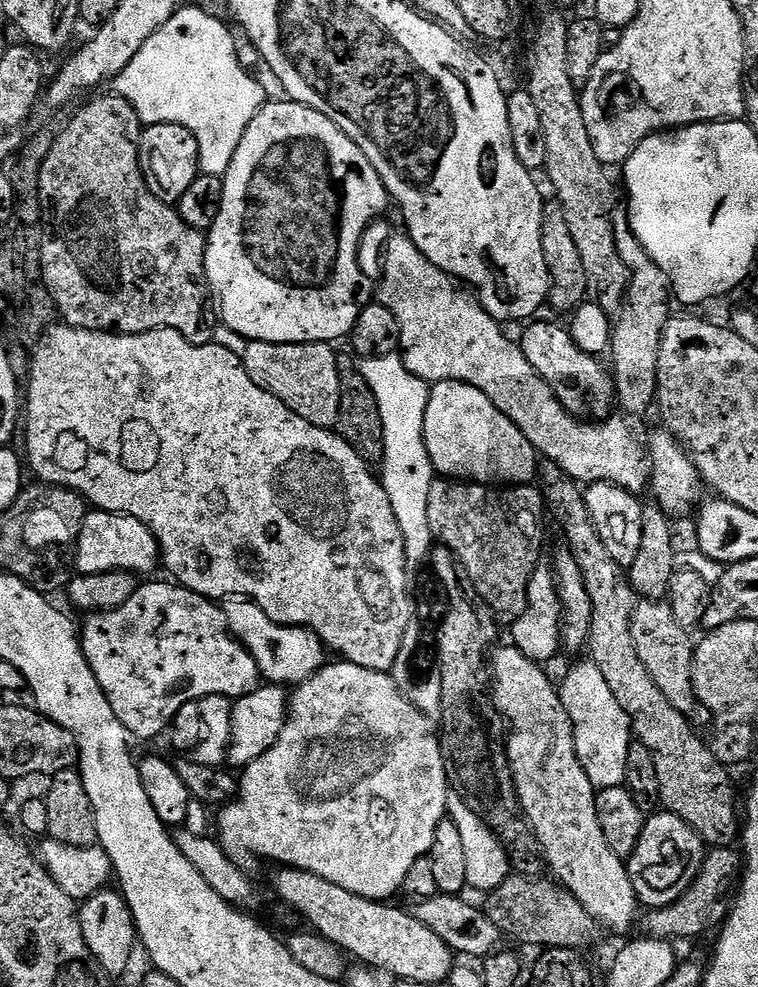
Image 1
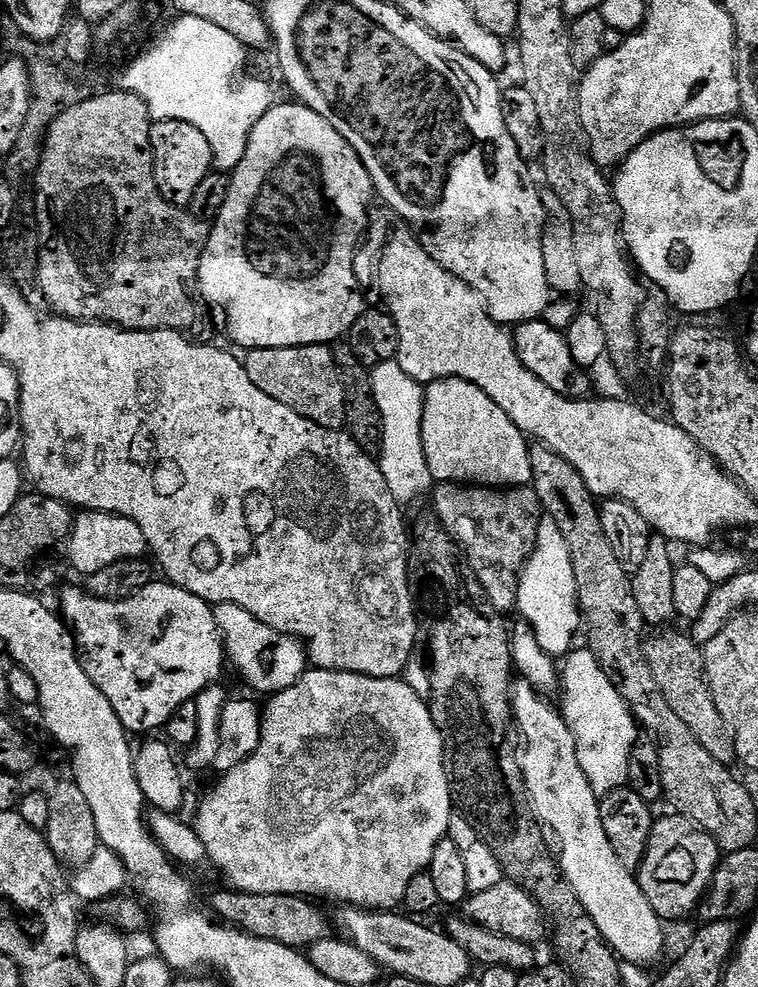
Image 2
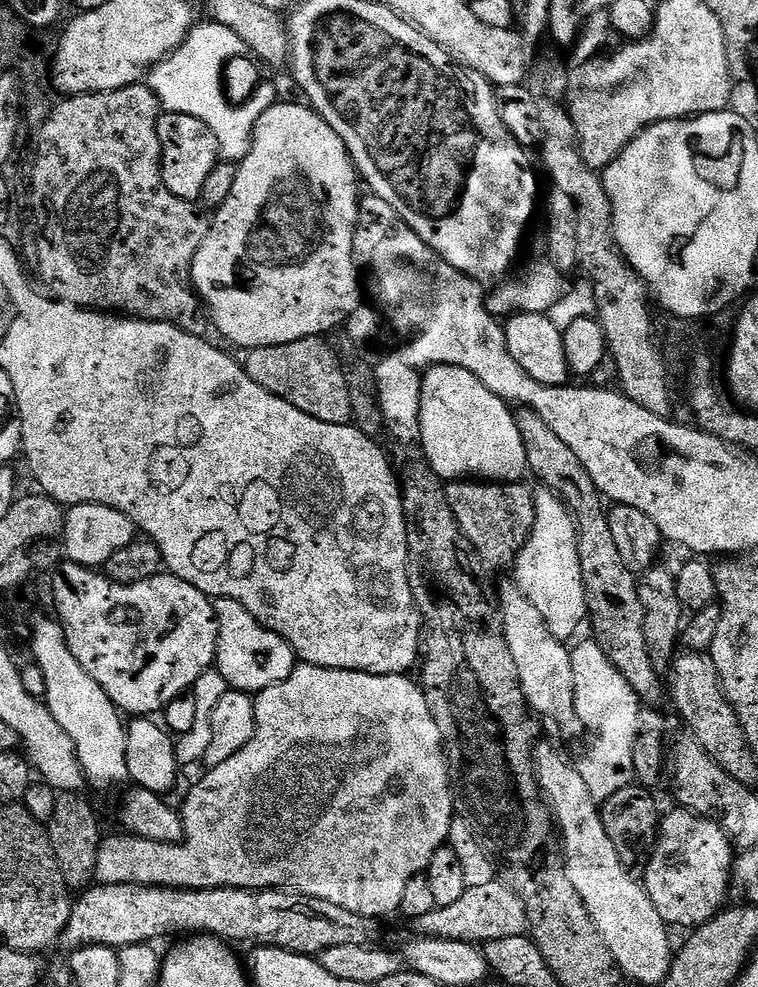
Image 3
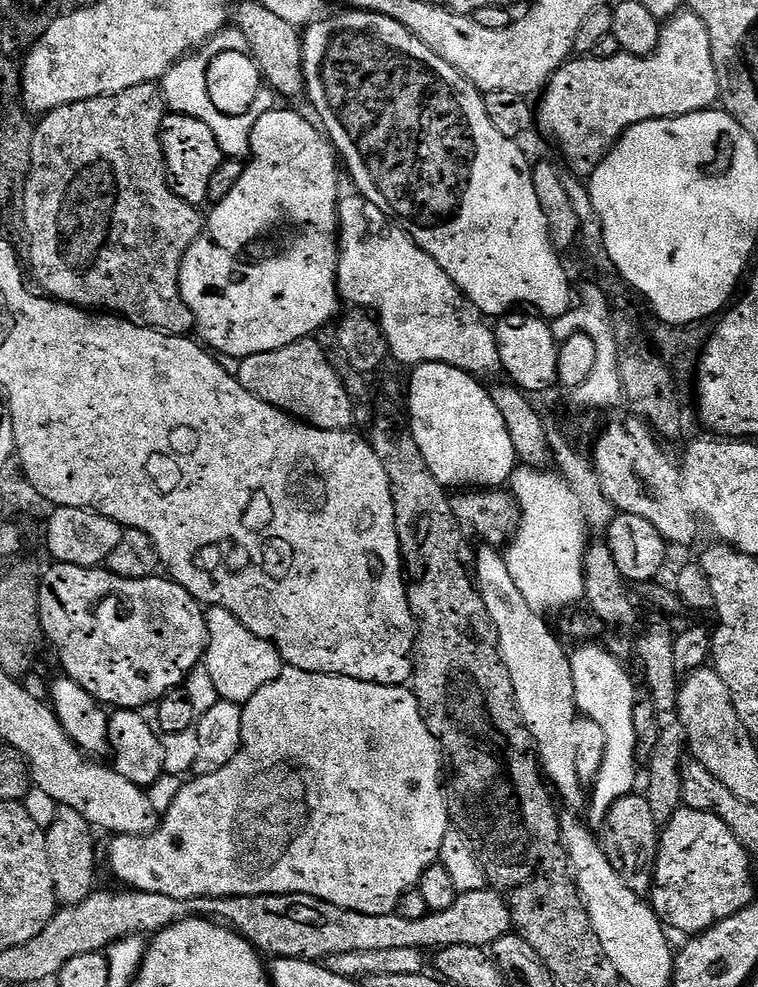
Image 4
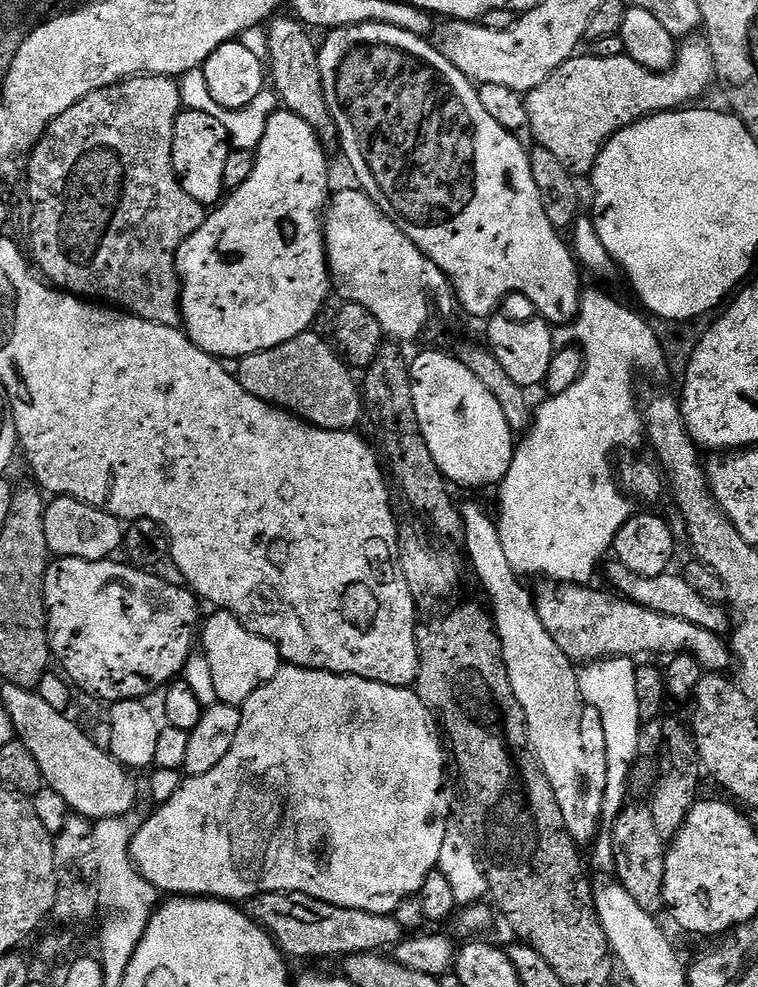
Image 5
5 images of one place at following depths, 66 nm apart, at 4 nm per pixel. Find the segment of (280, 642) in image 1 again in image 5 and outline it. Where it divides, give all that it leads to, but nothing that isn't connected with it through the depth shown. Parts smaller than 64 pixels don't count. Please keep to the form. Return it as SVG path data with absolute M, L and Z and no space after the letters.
M216 610L211 614L213 616L209 620L207 617L202 624L202 651L210 662L210 674L214 677L217 701L221 704L242 706L246 702L246 698L250 698L250 694L254 694L254 690L258 690L263 684L270 682L270 678L274 678L274 674L278 674L278 670L282 667L280 651L272 645L271 640L246 630L246 626L242 626L242 622L238 622L236 616L223 610Z

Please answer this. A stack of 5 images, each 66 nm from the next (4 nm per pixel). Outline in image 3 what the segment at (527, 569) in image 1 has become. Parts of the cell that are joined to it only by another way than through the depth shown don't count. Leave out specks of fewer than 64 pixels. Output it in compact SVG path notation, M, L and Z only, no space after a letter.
M448 482L444 484L444 498L448 503L460 535L470 547L476 551L476 556L488 568L511 569L516 563L522 546L532 537L532 527L536 517L536 497L533 489L527 488L527 483L517 482Z

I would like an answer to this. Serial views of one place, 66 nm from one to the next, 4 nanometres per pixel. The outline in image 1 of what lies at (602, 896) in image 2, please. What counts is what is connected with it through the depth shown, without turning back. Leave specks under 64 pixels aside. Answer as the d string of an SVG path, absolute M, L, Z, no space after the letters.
M515 646L497 647L490 656L490 691L505 725L510 729L506 736L506 751L510 770L514 778L516 793L520 799L520 809L528 822L536 843L542 849L542 856L548 859L552 867L551 875L563 887L571 892L574 898L587 912L596 919L597 925L613 928L614 931L626 931L628 926L637 923L636 908L638 901L634 886L628 877L625 861L606 846L602 826L598 826L596 813L597 789L592 787L582 762L576 756L576 733L560 701L557 685L548 681L545 670L539 663L526 658Z

